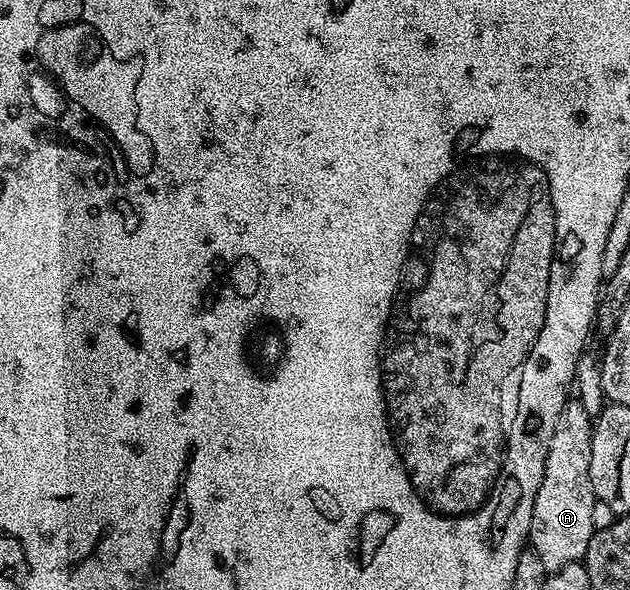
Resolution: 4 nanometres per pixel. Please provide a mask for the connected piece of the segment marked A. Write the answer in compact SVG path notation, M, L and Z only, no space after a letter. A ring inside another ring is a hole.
M568 399L557 427L549 439L549 455L545 455L545 475L533 503L529 548L537 551L548 574L561 567L582 562L587 555L589 539L597 528L597 498L589 479L591 426L593 417L586 413L578 399Z

